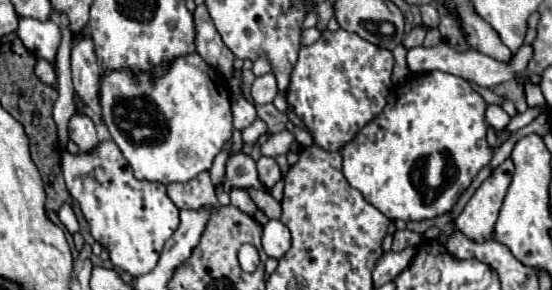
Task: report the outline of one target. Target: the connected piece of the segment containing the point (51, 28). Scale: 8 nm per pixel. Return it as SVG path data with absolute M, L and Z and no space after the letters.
M20 18L16 34L30 54L48 60L50 64L56 62L56 52L60 46L60 28L54 20L40 22L34 18Z

